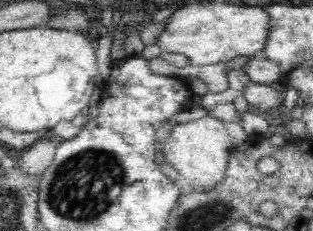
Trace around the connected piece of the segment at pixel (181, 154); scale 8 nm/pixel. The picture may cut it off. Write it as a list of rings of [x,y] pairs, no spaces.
[[[212,116],[176,124],[171,135],[159,146],[166,162],[178,171],[178,175],[190,180],[194,191],[212,191],[226,177],[232,144],[224,124],[225,122]]]

